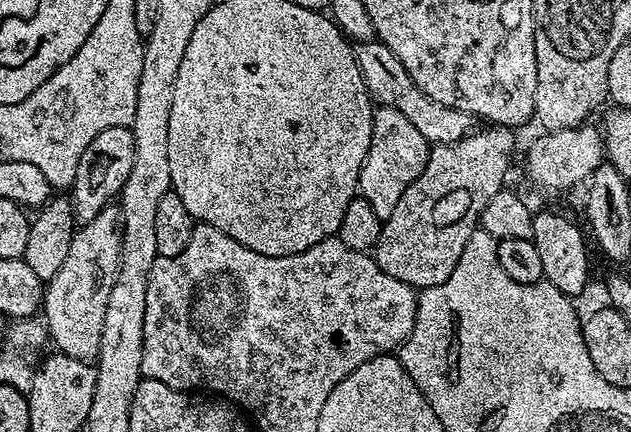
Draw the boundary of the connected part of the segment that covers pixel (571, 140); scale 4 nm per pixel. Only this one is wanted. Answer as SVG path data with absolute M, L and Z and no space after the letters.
M585 123L578 128L558 128L547 134L540 134L528 148L524 156L524 172L540 188L550 188L562 192L575 184L583 185L591 177L599 164L605 163L604 137L601 129Z

